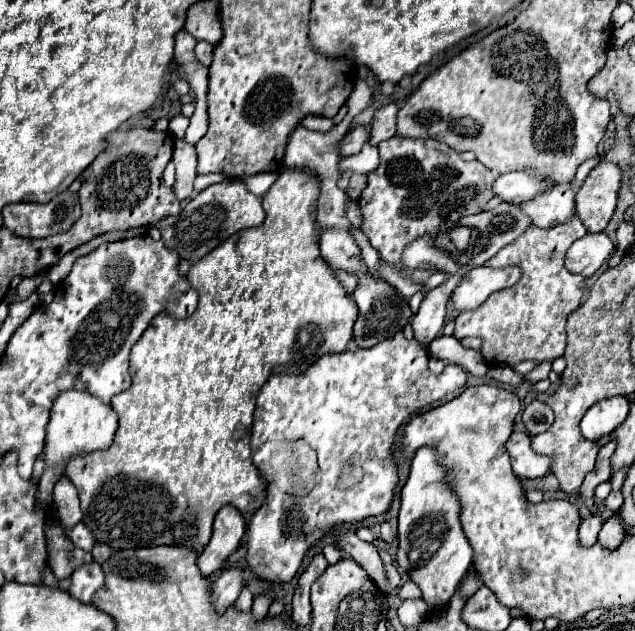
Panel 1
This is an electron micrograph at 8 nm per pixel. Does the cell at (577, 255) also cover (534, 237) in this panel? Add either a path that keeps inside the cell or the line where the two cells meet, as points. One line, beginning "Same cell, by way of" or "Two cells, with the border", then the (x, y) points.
Two cells, with the border (587, 279), (582, 275), (571, 273), (565, 267), (565, 257), (567, 251), (571, 248), (571, 245), (573, 245), (575, 241), (582, 239), (588, 232)

